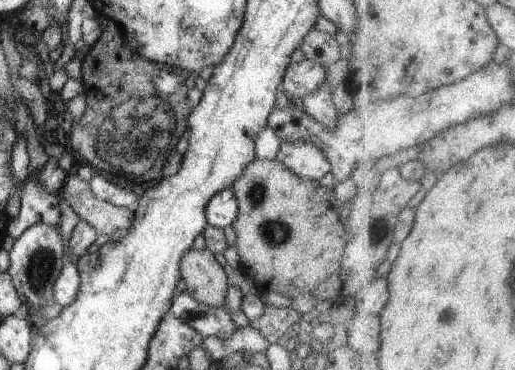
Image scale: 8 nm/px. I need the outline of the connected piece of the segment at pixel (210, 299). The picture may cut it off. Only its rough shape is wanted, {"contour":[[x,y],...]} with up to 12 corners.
{"contour":[[191,248],[180,273],[197,302],[223,307],[228,278],[214,253]]}

